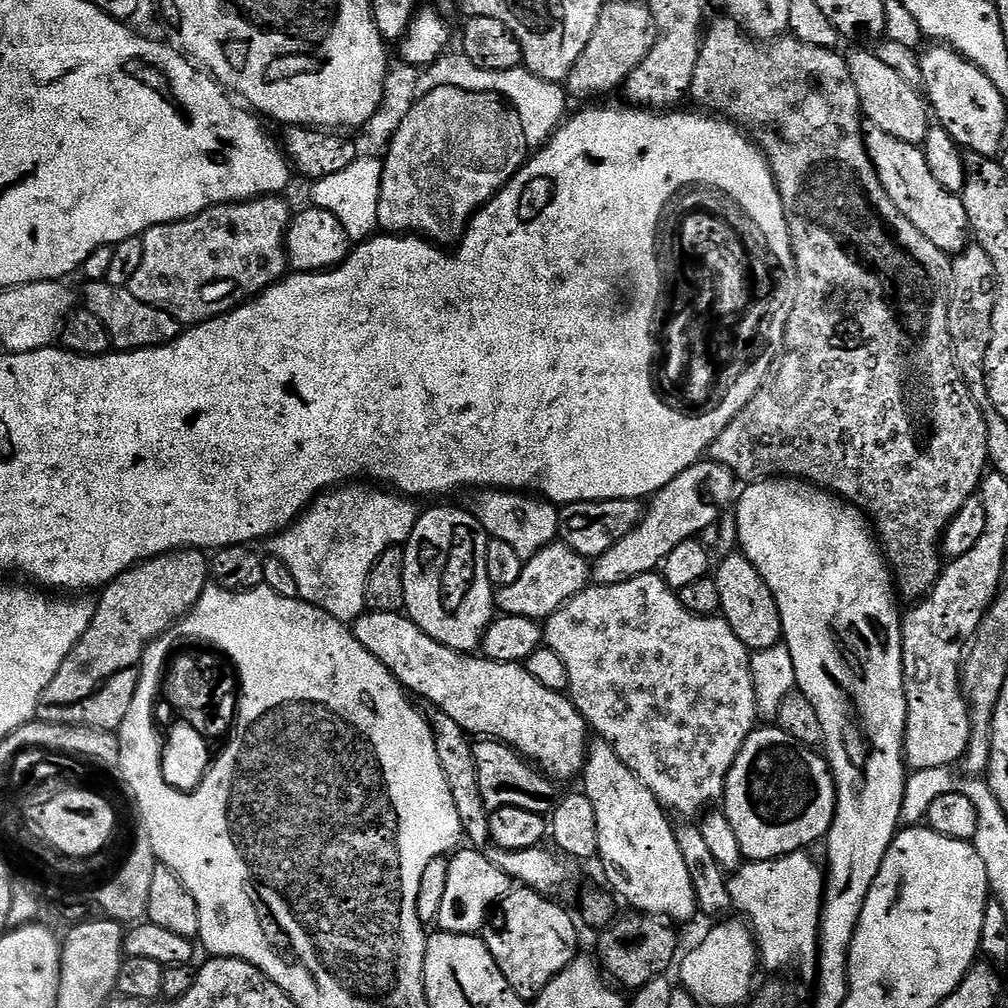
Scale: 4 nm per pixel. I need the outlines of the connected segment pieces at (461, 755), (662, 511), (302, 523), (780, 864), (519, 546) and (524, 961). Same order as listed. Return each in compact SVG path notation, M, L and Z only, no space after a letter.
M429 707L426 712L428 725L432 728L432 737L436 740L438 758L442 762L442 770L446 774L446 782L450 782L450 794L454 794L454 806L458 809L458 818L464 827L467 843L477 850L489 847L488 817L489 809L484 803L478 786L478 770L472 753L473 741L467 732L450 718L441 708Z
M702 458L694 466L682 470L678 478L671 480L663 490L647 501L644 517L638 522L638 526L634 526L634 530L630 530L630 534L626 534L622 542L614 542L614 546L610 546L606 554L595 557L594 567L590 572L591 579L596 584L621 584L647 572L656 572L663 565L670 550L675 550L681 542L697 539L704 534L700 532L706 531L712 523L713 527L725 515L726 510L733 507L734 497L738 492L736 484L738 485L737 477L733 476L728 468L723 468L711 458Z
M352 482L317 496L289 528L276 533L270 540L271 555L281 560L286 570L294 574L294 582L298 582L299 599L322 609L346 626L366 611L366 582L370 578L370 570L387 548L407 544L418 515L415 499L405 498L395 491L381 490L379 487L363 488L360 484L363 483Z
M807 851L780 856L776 860L753 860L741 863L735 872L727 877L728 893L735 909L752 929L758 949L758 960L772 972L793 968L808 982L816 979L816 951L820 941L820 908L824 905L825 873L808 857Z
M480 490L475 496L474 515L485 532L491 539L507 542L524 561L559 537L560 508L543 498L533 498L511 490Z
M523 886L513 887L494 905L484 922L482 939L490 950L498 970L510 982L514 994L531 1002L553 978L577 959L576 924L555 899Z

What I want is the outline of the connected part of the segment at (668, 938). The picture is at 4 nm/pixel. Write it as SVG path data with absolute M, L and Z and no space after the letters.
M647 914L631 915L624 917L621 915L619 918L613 919L612 923L599 933L600 956L598 955L598 964L613 981L617 980L615 983L621 989L637 990L652 980L663 977L667 973L667 968L671 966L672 959L674 959L674 964L677 959L676 932L672 929L675 927L663 919Z

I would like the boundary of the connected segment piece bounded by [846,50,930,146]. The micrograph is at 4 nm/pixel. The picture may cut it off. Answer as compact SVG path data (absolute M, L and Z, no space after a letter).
M875 51L847 53L846 59L867 123L907 144L923 145L930 127L930 108L925 97L906 83L902 74L886 66Z

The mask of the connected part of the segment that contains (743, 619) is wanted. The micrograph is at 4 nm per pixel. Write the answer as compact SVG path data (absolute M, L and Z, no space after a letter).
M725 555L725 560L721 564L719 561L714 568L714 579L718 586L718 598L720 599L720 612L723 620L730 626L730 630L734 630L734 634L738 634L740 641L749 650L761 652L781 643L784 635L778 602L770 590L770 586L766 586L762 574L758 574L758 570L749 562L747 556L734 555Z

